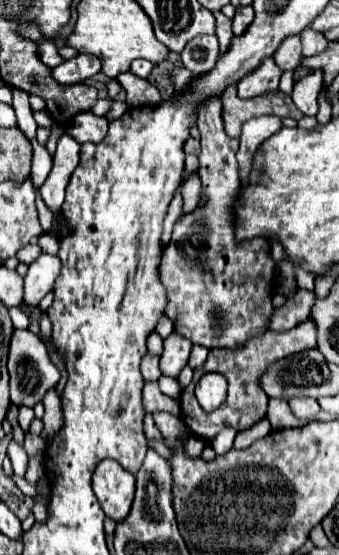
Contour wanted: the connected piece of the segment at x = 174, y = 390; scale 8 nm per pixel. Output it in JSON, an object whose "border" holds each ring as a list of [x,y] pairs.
{"border":[[[162,375],[158,380],[159,389],[165,395],[177,398],[180,395],[180,386],[177,377]]]}

